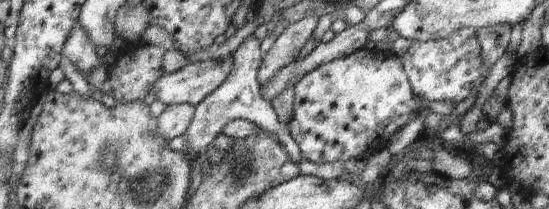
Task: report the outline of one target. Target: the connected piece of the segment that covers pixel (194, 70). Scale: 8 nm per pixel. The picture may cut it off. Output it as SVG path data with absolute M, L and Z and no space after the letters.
M232 55L217 60L189 62L171 74L163 72L151 93L167 106L170 104L197 106L227 80L232 66Z

